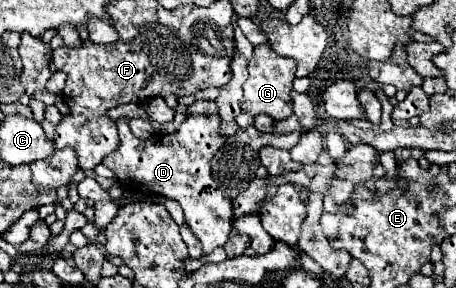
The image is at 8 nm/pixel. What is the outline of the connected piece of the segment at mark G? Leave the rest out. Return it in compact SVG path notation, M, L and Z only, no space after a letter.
M268 44L256 46L254 56L248 62L248 80L244 82L244 98L242 98L242 110L256 116L256 114L268 114L274 120L284 120L292 114L292 80L294 80L294 60L278 56Z

